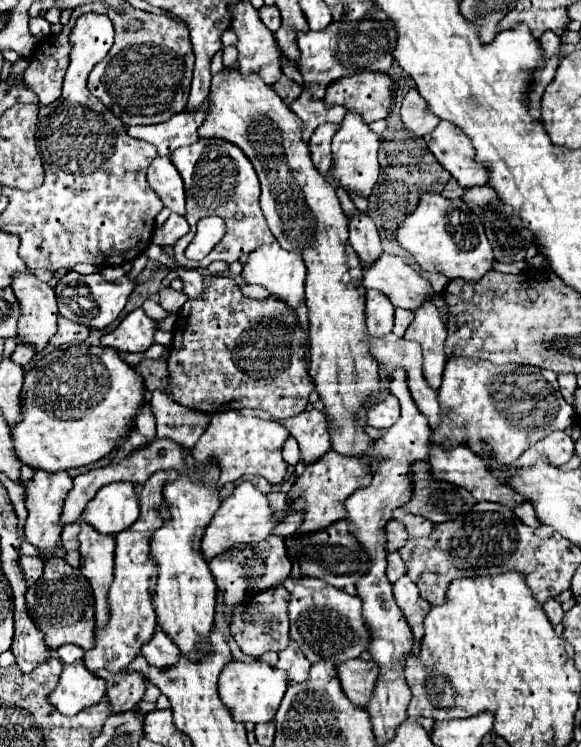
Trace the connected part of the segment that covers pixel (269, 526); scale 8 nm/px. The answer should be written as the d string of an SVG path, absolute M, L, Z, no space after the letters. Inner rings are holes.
M244 481L240 483L234 493L222 501L220 509L214 513L210 525L206 527L204 535L202 535L202 553L206 559L212 559L216 555L220 555L222 551L230 549L232 545L238 545L238 543L258 543L262 539L266 539L268 535L272 535L274 527L278 525L280 521L272 515L272 509L270 509L270 501L268 497L252 483Z

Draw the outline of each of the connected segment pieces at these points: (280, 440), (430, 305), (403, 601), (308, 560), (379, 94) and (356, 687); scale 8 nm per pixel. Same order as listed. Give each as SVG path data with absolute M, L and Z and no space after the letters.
M224 411L224 413L214 413L210 419L208 429L200 437L200 441L194 445L192 455L198 463L204 459L212 457L220 465L220 481L218 485L234 483L242 475L262 475L270 483L282 483L286 477L286 467L288 463L282 459L282 447L290 433L286 427L278 421L266 421L260 417L244 415L240 411Z
M426 299L414 311L414 321L408 327L404 339L418 341L422 345L424 377L428 379L430 387L438 389L442 381L444 363L446 363L446 357L444 357L446 323L442 321L442 315L434 303L436 303L434 299Z
M402 575L396 583L394 583L394 597L396 597L396 603L400 605L408 625L412 627L412 633L414 633L414 651L418 653L418 647L420 647L420 641L422 641L422 635L424 635L424 627L422 627L422 621L424 617L428 615L430 611L430 603L426 603L422 597L420 597L420 591L418 591L418 585L408 577L408 575Z
M336 521L328 525L326 529L314 531L314 533L302 533L286 539L288 555L294 563L298 563L300 571L310 577L326 579L326 583L334 585L336 589L342 589L350 595L356 595L356 583L358 579L368 571L368 555L360 549L356 539L348 533L346 521Z
M364 71L332 83L326 89L324 101L328 105L344 105L348 111L360 113L366 123L372 123L388 117L394 89L396 85L386 73Z
M346 659L336 663L336 673L342 685L344 695L354 705L366 705L370 691L374 687L374 681L378 677L376 663L362 661L362 659Z

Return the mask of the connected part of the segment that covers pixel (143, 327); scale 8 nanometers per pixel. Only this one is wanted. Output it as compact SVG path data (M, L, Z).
M134 309L122 319L122 323L114 331L102 335L102 345L122 351L144 353L154 343L154 333L156 321L152 321L144 313L144 309Z

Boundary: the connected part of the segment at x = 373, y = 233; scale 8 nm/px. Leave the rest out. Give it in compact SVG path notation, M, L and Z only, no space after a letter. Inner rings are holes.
M356 213L348 217L350 221L350 245L362 259L362 263L372 263L382 253L380 235L374 219L368 213Z

